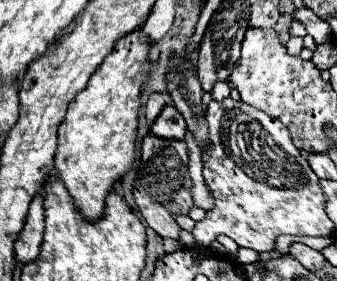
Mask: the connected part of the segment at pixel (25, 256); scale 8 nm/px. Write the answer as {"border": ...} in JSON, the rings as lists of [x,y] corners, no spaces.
{"border":[[[38,193],[30,205],[28,217],[26,217],[26,227],[22,231],[22,235],[16,241],[16,259],[26,265],[32,263],[34,259],[38,259],[40,255],[40,245],[42,245],[42,237],[44,237],[44,207],[42,207],[42,193]]]}

